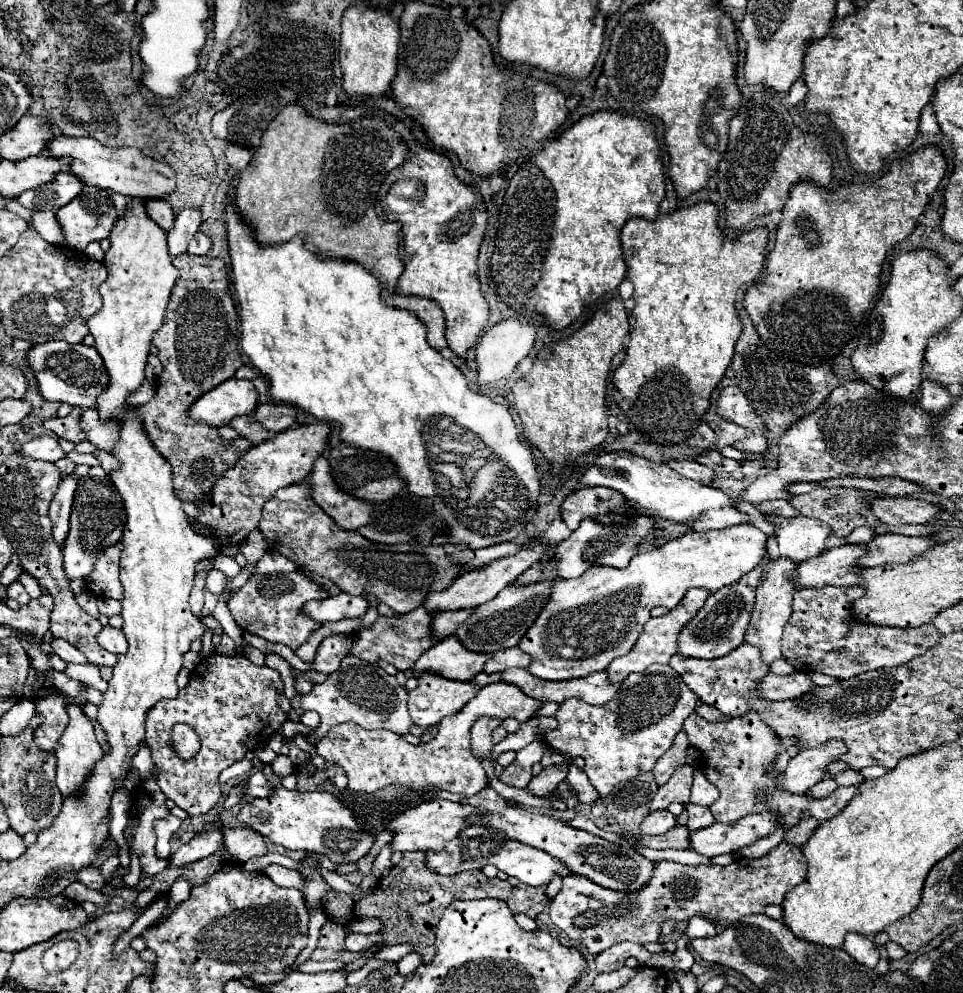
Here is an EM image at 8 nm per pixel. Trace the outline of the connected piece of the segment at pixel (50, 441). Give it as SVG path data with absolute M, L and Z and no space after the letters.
M44 435L44 437L36 437L28 441L22 447L22 455L32 457L32 459L42 459L42 461L58 461L66 457L62 447L58 445L58 439L52 435Z

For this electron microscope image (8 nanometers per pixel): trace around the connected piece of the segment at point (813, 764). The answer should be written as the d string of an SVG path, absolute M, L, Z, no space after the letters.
M828 741L828 745L820 745L816 749L806 749L790 759L788 767L778 779L778 787L790 793L806 793L818 781L824 779L826 767L832 761L838 761L848 747L842 741Z

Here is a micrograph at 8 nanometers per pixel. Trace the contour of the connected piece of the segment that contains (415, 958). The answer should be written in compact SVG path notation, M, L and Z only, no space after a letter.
M410 953L410 955L406 955L404 959L398 961L398 973L400 975L410 975L410 973L416 971L418 965L422 965L422 957L418 953Z

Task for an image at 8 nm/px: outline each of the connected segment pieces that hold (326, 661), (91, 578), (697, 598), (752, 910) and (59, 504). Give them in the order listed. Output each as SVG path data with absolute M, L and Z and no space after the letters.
M330 635L330 637L326 637L322 641L322 645L318 647L312 669L326 673L326 675L334 673L340 667L340 661L350 653L352 641L354 639L350 635Z
M122 543L104 549L104 553L94 563L94 571L86 577L86 589L96 597L108 597L118 601L124 599L124 587L120 583L120 553Z
M690 589L686 593L686 597L680 601L680 605L676 605L672 611L668 611L666 615L662 617L656 617L656 619L650 619L646 625L644 625L644 631L640 633L636 645L632 647L632 651L616 661L612 661L612 665L606 669L608 675L610 675L610 681L612 683L620 683L624 681L630 673L640 673L644 671L646 667L650 667L652 663L666 663L676 651L678 651L678 635L680 631L684 629L684 625L698 613L698 609L704 605L704 601L708 599L710 591L708 589Z
M782 841L776 845L768 855L758 857L758 859L734 859L726 867L710 867L710 865L680 865L672 861L660 861L656 863L654 877L650 883L640 889L638 893L620 893L620 891L610 891L610 889L600 889L594 881L580 877L580 875L568 875L564 877L560 893L550 901L550 919L556 927L564 929L570 939L578 939L588 947L590 953L602 953L604 949L622 943L622 941L634 941L638 945L646 945L658 939L662 923L668 919L676 921L686 921L694 915L702 915L710 921L716 921L720 925L734 925L738 919L746 915L756 915L764 913L766 905L782 905L784 895L798 885L808 871L806 857L802 853L802 847L792 845Z
M74 473L64 475L62 483L58 485L56 497L52 499L52 505L50 505L50 519L52 519L52 525L54 525L52 535L54 535L58 545L64 543L64 537L68 535L68 519L70 519L76 483L78 483L78 477Z

